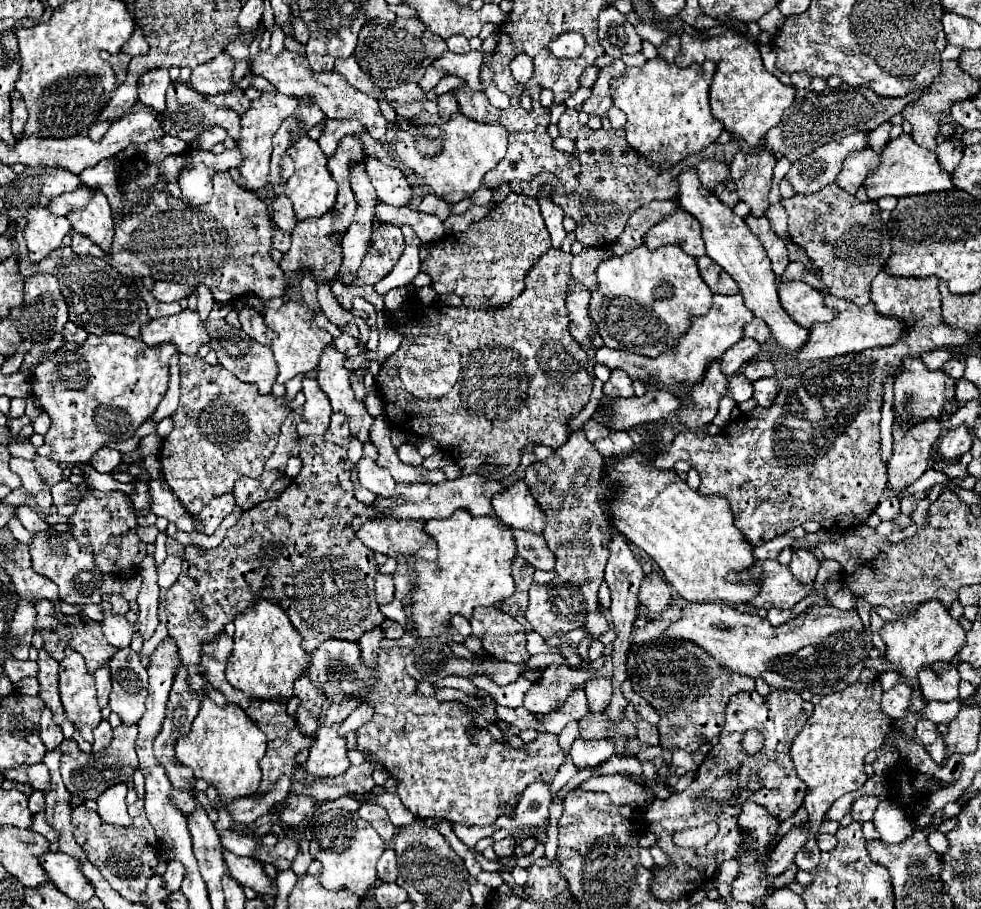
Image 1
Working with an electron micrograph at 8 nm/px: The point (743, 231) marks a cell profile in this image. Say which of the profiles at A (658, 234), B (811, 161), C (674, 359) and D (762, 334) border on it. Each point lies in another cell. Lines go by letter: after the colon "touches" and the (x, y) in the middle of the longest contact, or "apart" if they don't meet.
A: touches (699, 224)
B: apart
C: touches (746, 304)
D: touches (766, 325)

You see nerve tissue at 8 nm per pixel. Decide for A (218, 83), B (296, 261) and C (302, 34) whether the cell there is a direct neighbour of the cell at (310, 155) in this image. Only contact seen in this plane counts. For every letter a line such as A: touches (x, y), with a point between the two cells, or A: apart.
A: apart
B: touches (316, 216)
C: apart

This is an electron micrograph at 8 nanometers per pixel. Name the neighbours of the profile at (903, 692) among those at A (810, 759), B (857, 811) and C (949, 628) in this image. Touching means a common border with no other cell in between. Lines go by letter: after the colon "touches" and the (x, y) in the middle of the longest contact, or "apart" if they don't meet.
A: touches (882, 710)
B: apart
C: touches (906, 684)

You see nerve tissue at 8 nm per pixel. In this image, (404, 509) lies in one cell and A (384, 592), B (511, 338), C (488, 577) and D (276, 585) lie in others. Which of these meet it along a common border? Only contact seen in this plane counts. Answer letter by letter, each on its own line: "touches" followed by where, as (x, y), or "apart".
A: apart
B: touches (492, 478)
C: touches (457, 509)
D: touches (378, 509)

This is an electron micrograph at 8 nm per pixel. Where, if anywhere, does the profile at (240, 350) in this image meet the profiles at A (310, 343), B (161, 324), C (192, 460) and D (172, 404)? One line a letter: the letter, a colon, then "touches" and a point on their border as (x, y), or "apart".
A: touches (274, 361)
B: touches (208, 330)
C: touches (242, 380)
D: apart

